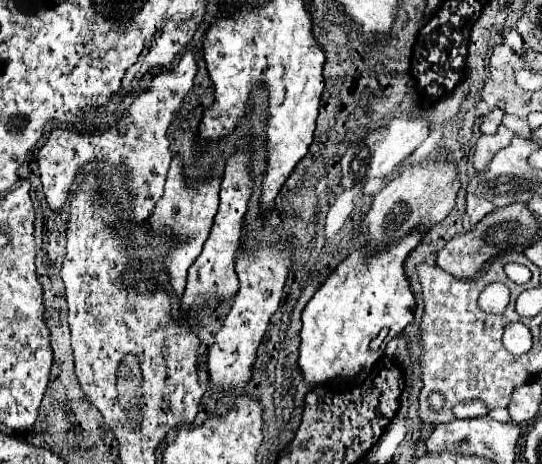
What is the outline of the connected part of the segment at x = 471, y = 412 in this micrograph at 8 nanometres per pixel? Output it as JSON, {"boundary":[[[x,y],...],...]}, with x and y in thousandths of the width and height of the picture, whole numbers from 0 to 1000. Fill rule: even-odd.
{"boundary":[[[858,862],[836,879],[839,901],[880,901],[902,892],[902,879],[887,862]]]}

